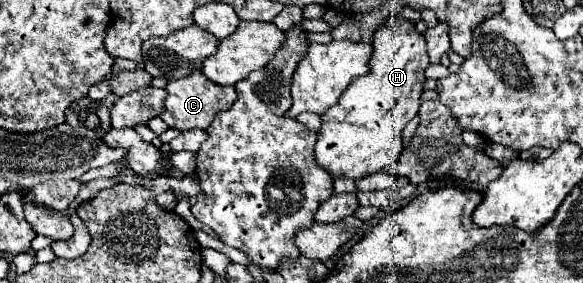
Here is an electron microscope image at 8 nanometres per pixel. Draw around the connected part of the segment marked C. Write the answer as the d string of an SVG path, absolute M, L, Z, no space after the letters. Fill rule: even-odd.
M194 70L192 74L180 80L168 80L164 90L168 92L168 96L164 100L164 112L160 118L166 124L170 124L170 128L176 128L180 132L192 128L206 130L206 126L210 126L214 116L222 110L228 110L236 100L234 86L216 86L214 82L208 82L200 70Z

